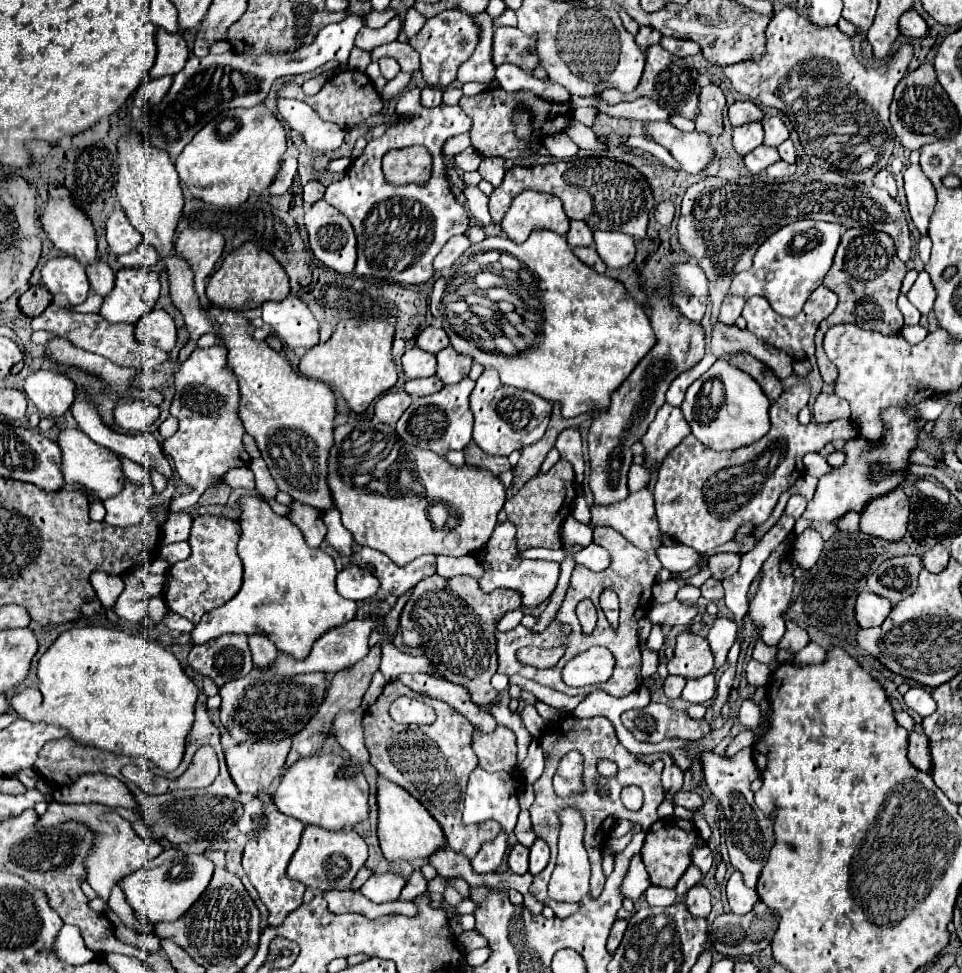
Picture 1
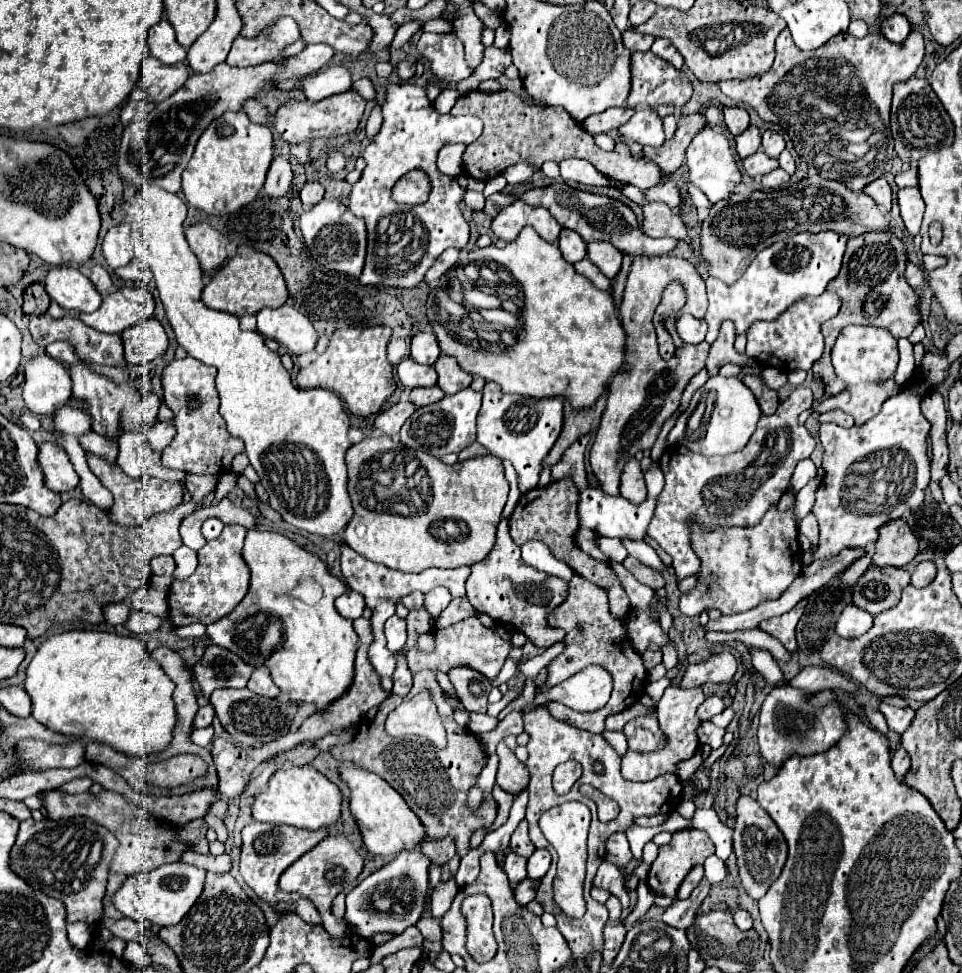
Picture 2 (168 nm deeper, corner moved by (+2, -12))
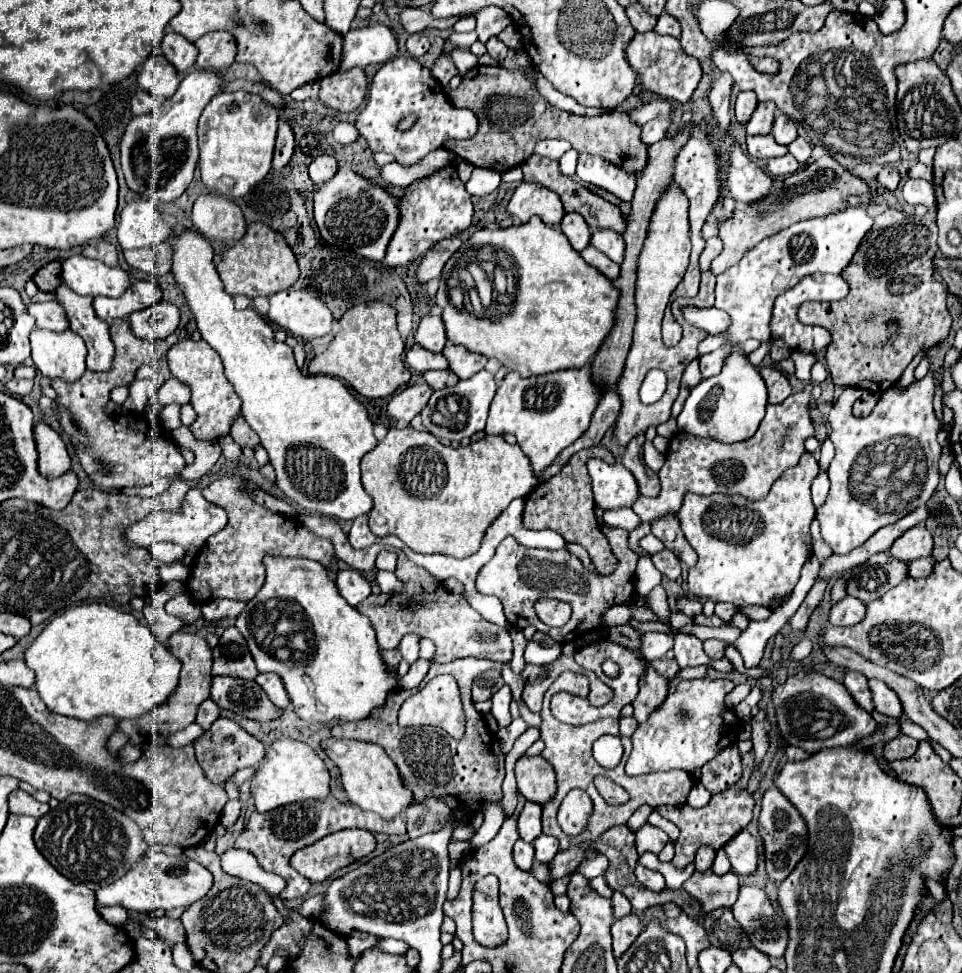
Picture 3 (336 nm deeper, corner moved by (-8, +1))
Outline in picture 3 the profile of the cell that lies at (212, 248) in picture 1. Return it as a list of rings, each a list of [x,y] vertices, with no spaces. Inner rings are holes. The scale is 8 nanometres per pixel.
[[[201,194],[195,200],[193,224],[209,240],[239,240],[245,234],[241,208],[219,194]]]

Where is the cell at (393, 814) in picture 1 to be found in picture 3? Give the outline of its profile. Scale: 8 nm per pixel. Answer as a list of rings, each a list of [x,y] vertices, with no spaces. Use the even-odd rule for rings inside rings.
[[[327,738],[321,742],[321,748],[333,760],[333,764],[339,768],[339,780],[341,780],[341,786],[351,804],[355,804],[363,810],[371,810],[385,820],[391,820],[413,802],[411,792],[407,788],[403,788],[403,784],[401,784],[401,778],[399,778],[399,772],[397,772],[393,760],[383,752],[383,748],[379,744]]]

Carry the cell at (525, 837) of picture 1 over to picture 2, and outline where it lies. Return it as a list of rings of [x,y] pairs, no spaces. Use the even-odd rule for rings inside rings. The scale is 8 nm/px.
[[[525,819],[519,823],[515,833],[511,835],[511,851],[521,855],[521,857],[529,857],[535,851],[535,845],[531,843],[529,833],[527,833],[527,821]]]

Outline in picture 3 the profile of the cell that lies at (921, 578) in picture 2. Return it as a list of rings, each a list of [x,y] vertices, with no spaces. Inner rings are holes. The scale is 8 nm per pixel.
[[[919,558],[909,564],[909,576],[911,578],[925,578],[933,570],[933,558]]]

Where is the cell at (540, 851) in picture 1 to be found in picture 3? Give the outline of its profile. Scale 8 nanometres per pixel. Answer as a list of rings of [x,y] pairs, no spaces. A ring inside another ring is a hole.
[[[547,834],[537,836],[533,846],[535,846],[535,860],[539,862],[551,862],[559,852],[559,842],[555,840],[555,836],[547,836]]]

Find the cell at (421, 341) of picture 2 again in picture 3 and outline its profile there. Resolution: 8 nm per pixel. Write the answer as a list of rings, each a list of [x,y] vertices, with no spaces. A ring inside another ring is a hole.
[[[423,316],[415,330],[415,342],[431,352],[441,352],[447,342],[441,316]]]

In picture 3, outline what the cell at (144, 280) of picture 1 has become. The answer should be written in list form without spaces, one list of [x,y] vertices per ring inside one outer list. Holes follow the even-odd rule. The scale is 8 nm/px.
[[[143,280],[143,282],[131,284],[125,290],[125,294],[121,294],[119,298],[95,296],[93,308],[101,320],[113,322],[117,318],[129,318],[133,312],[153,306],[159,300],[161,300],[161,288],[155,282]]]

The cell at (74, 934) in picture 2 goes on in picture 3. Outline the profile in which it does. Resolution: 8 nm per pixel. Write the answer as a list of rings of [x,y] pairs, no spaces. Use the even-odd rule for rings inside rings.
[[[151,854],[143,856],[125,876],[115,880],[113,884],[99,888],[97,898],[103,906],[123,906],[133,908],[139,912],[153,912],[155,908],[161,910],[173,910],[173,908],[185,908],[197,902],[203,894],[209,892],[213,884],[211,872],[201,866],[199,862],[187,858],[187,856],[167,856],[167,854]]]

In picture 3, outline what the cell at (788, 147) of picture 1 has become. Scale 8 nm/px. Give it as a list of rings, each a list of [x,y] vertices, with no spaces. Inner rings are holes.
[[[799,136],[797,140],[793,140],[789,144],[789,154],[793,154],[799,164],[805,164],[809,160],[809,156],[811,156],[811,146],[809,146],[809,142],[805,138]]]

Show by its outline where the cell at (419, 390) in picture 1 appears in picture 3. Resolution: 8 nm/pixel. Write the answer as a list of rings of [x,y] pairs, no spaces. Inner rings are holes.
[[[437,370],[437,372],[425,372],[423,374],[425,382],[433,388],[433,390],[441,390],[447,386],[455,386],[459,382],[459,378],[455,376],[455,372],[451,370]]]

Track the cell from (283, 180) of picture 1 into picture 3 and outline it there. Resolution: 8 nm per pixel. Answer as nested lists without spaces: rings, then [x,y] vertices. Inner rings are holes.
[[[279,120],[279,132],[277,132],[277,144],[273,154],[273,168],[281,170],[287,166],[287,162],[293,156],[293,130],[287,120]]]

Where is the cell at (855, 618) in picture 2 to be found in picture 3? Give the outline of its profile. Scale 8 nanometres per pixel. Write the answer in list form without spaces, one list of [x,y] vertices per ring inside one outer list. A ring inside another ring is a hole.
[[[845,596],[831,608],[829,624],[831,626],[853,626],[853,624],[859,624],[863,616],[865,616],[865,604],[861,600]]]

